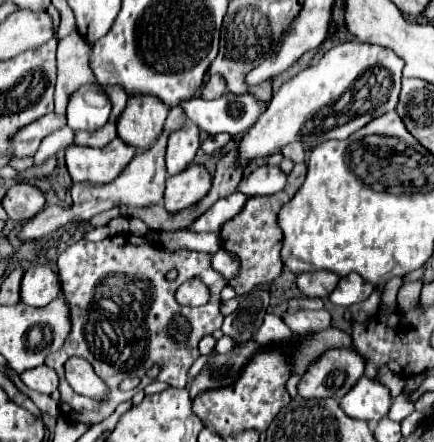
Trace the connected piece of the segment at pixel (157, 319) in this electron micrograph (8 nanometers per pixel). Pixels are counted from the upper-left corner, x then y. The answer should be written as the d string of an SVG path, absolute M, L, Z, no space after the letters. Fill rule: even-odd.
M130 233L114 235L114 237L108 237L98 243L82 239L58 255L58 275L60 275L60 283L62 283L62 293L66 295L66 301L70 305L72 331L70 331L64 347L60 351L48 355L46 365L52 367L60 377L60 387L58 387L60 395L62 395L60 411L70 421L94 425L94 423L100 423L102 419L106 419L120 403L130 401L134 397L134 393L144 387L144 385L140 385L134 391L122 393L122 391L118 391L118 383L126 377L144 379L146 377L144 373L156 363L162 365L162 373L158 375L158 381L164 381L172 387L186 387L188 371L190 371L192 363L200 357L198 341L204 335L220 329L222 319L224 319L220 313L220 291L226 285L226 279L218 271L212 269L208 253L198 253L198 251L174 251L172 253L172 251L166 251L164 247L150 247L144 237L136 237ZM172 267L178 269L178 277L174 281L170 281L166 277L166 273ZM194 277L198 277L206 283L206 287L210 289L210 301L202 307L182 307L176 303L174 293L184 281L190 281ZM72 355L84 357L86 361L90 361L96 375L106 383L108 397L104 403L96 403L96 399L92 399L92 397L74 393L74 389L68 385L68 381L64 379L64 363Z

